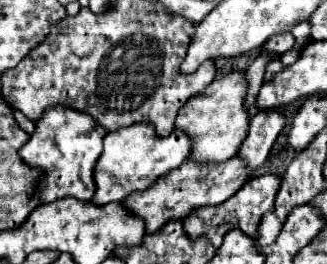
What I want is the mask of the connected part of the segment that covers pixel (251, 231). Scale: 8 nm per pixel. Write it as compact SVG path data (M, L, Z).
M265 172L261 176L255 176L251 178L235 196L231 196L227 202L219 204L219 206L203 206L203 208L197 208L195 212L191 212L185 220L183 220L183 226L185 226L185 232L191 236L191 238L199 238L199 236L205 236L215 248L221 246L223 242L223 236L229 232L229 230L243 230L247 236L255 238L257 232L259 232L259 222L261 222L261 216L269 210L273 210L273 204L275 204L275 196L277 196L277 190L281 186L281 176L279 174L273 174L273 172Z

